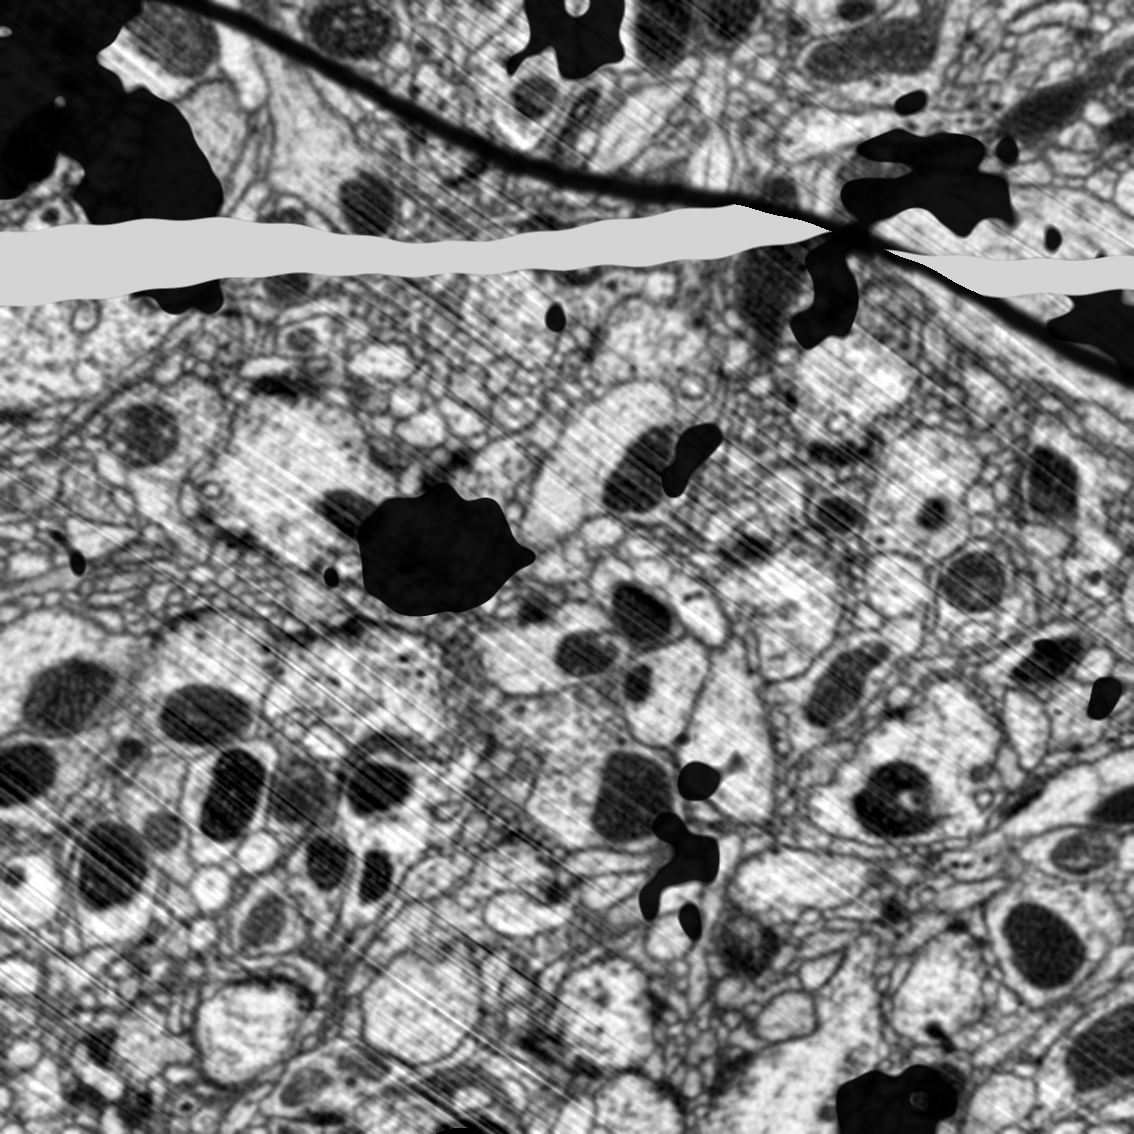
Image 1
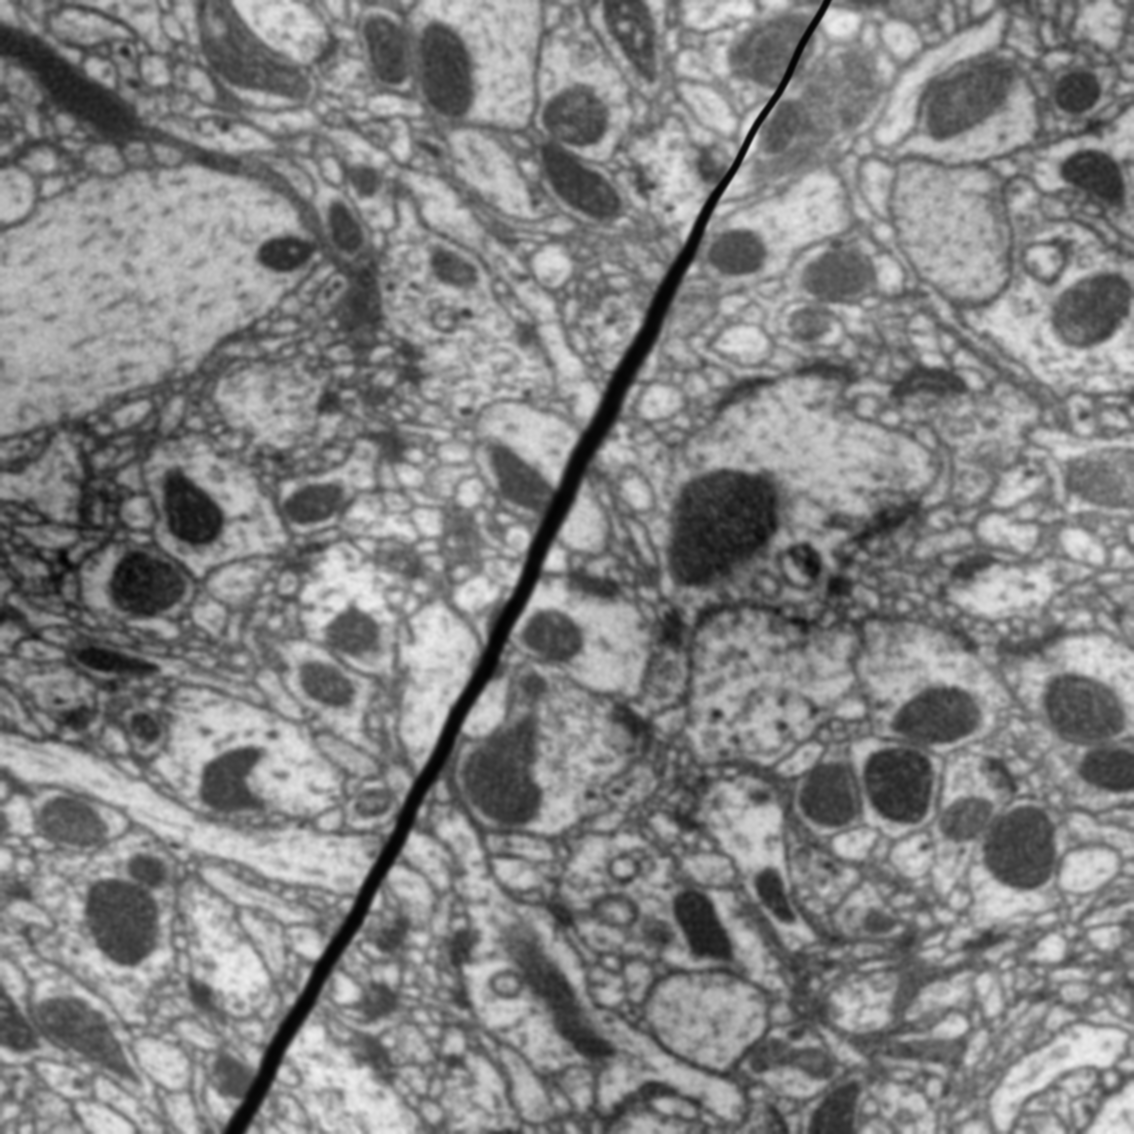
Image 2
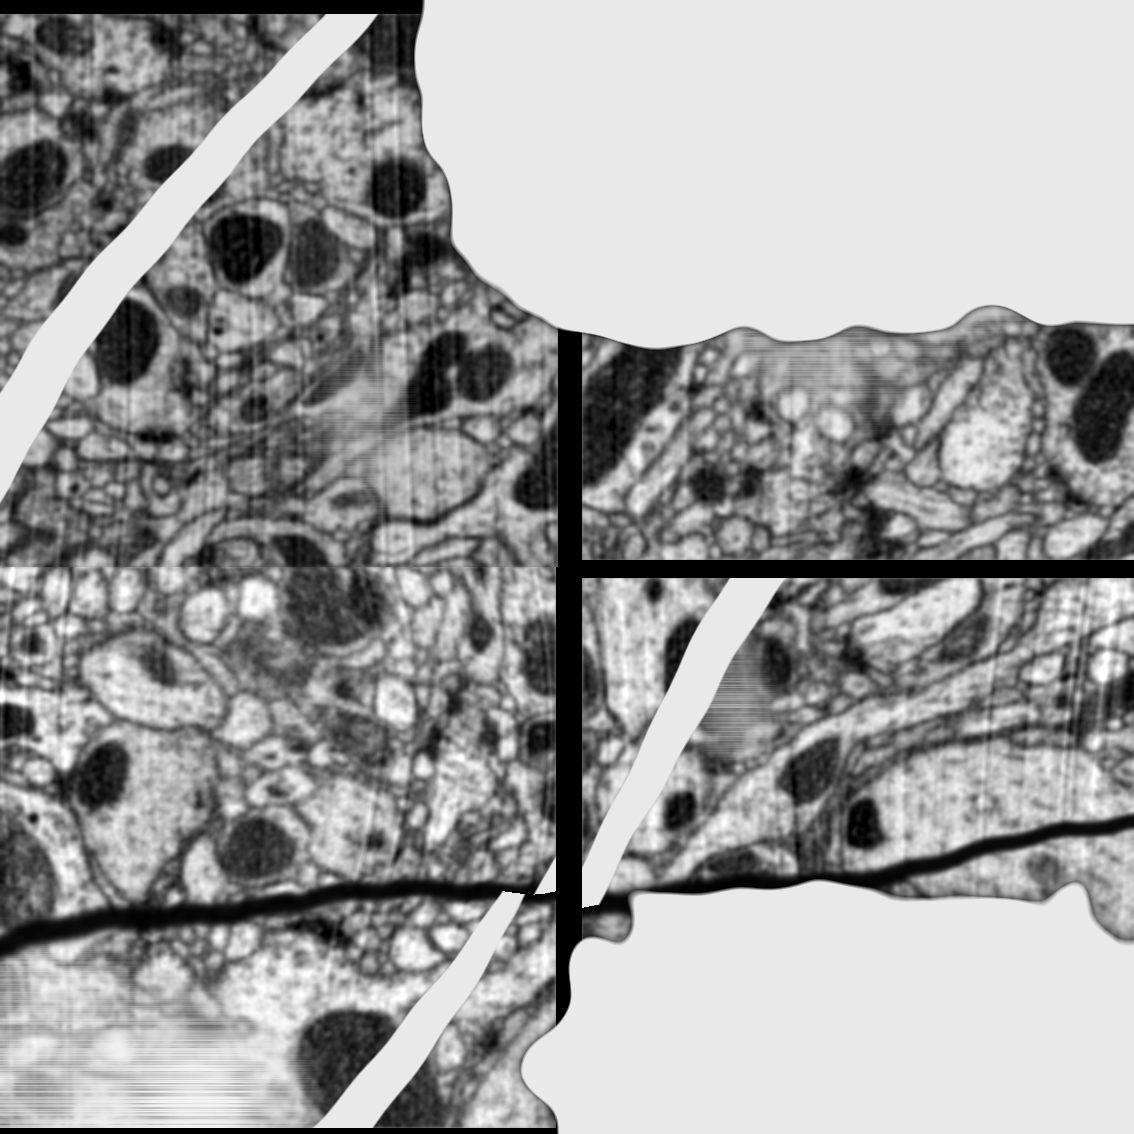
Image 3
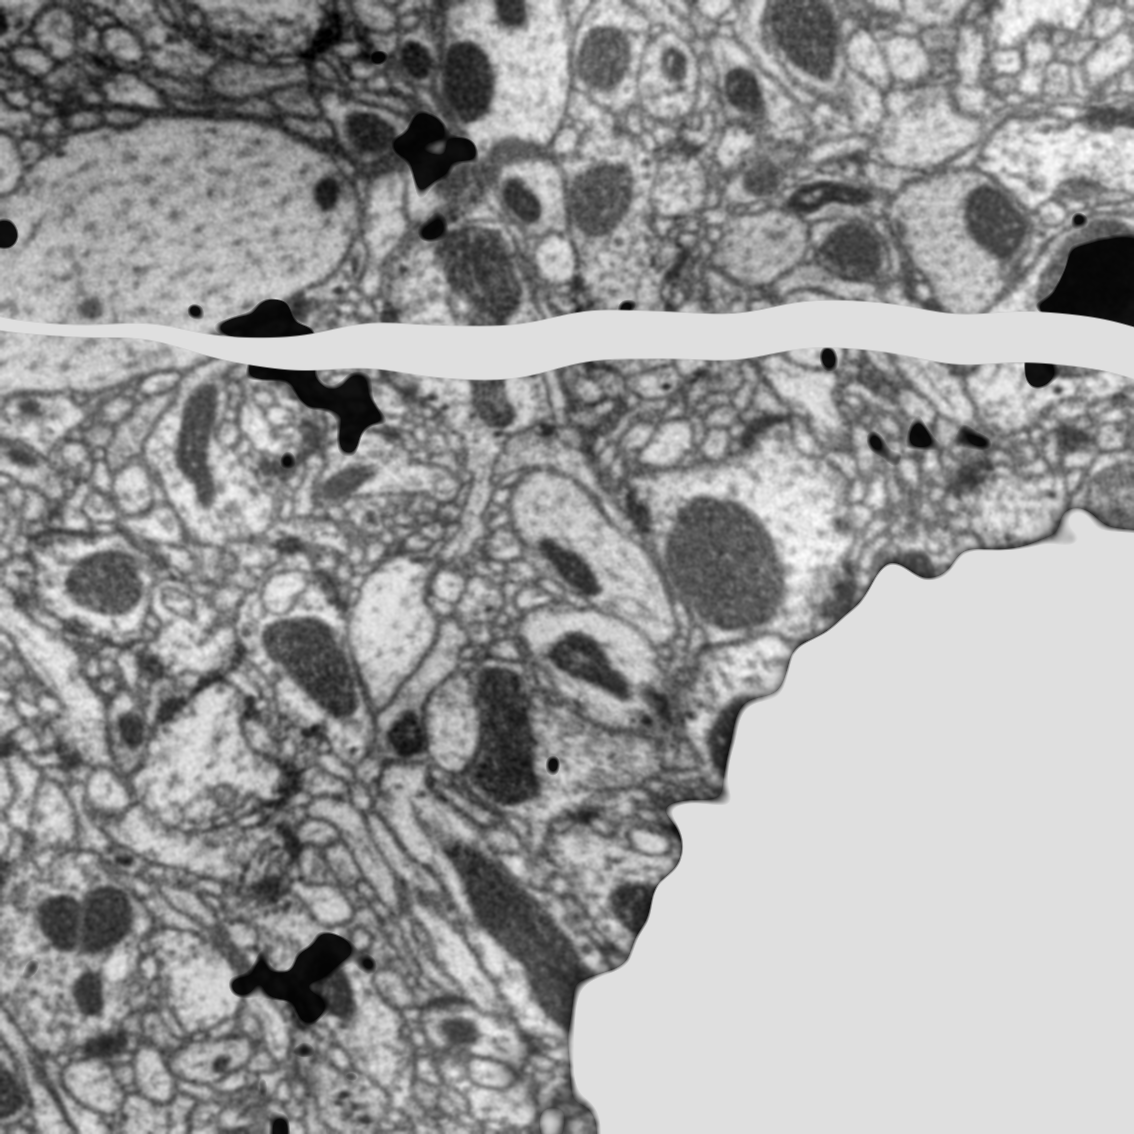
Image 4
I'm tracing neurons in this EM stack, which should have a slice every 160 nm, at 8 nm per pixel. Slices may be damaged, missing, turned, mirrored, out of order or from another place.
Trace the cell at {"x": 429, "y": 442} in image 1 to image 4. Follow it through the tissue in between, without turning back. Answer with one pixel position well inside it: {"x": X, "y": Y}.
{"x": 673, "y": 439}

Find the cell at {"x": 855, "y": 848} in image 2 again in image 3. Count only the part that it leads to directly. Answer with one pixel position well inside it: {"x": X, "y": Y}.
{"x": 307, "y": 309}

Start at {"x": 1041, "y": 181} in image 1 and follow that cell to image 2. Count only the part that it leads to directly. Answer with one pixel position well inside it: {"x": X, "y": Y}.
{"x": 106, "y": 158}

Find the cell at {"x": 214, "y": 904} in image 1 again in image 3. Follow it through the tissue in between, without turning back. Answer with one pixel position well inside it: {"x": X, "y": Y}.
{"x": 234, "y": 324}

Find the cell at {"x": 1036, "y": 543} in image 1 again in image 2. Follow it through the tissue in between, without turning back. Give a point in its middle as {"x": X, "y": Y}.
{"x": 52, "y": 536}

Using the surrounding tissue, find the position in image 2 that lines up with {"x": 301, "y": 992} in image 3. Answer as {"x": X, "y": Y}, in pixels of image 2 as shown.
{"x": 760, "y": 453}

